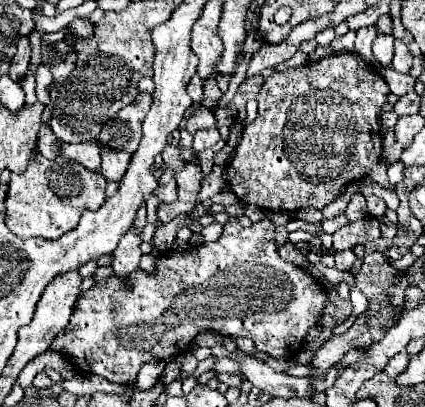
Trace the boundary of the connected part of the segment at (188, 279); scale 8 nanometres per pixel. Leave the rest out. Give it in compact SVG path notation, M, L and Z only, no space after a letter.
M229 218L219 240L183 252L165 252L151 274L133 272L131 292L121 288L117 276L103 286L93 286L79 298L77 310L51 350L67 354L79 372L131 386L145 362L185 352L201 330L251 338L257 350L273 358L295 356L307 330L321 320L325 304L323 286L277 254L275 226L267 218L249 228Z

